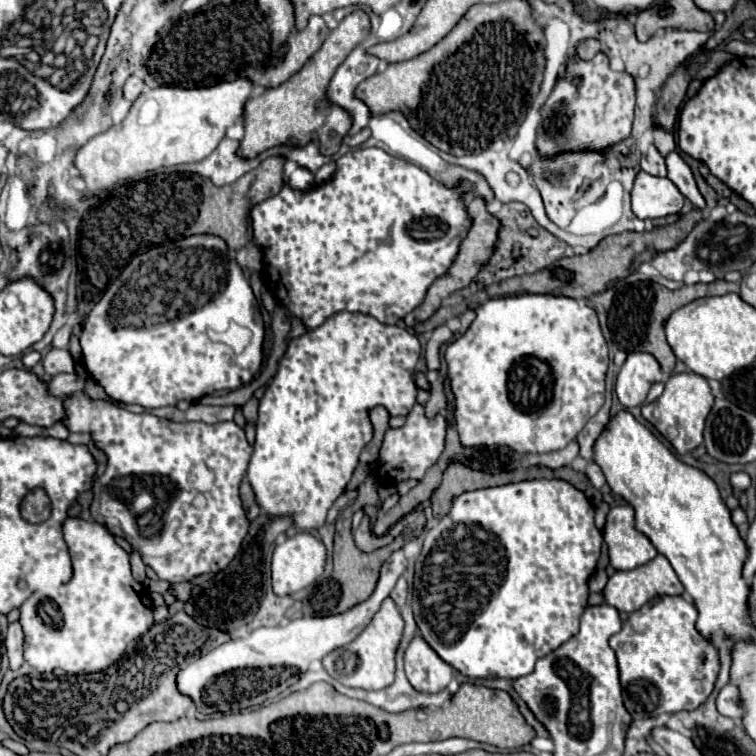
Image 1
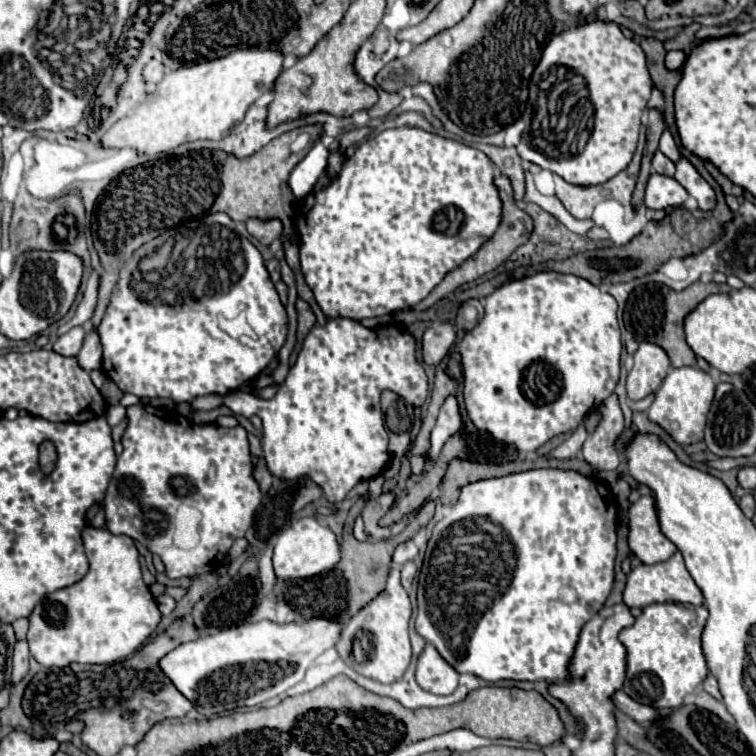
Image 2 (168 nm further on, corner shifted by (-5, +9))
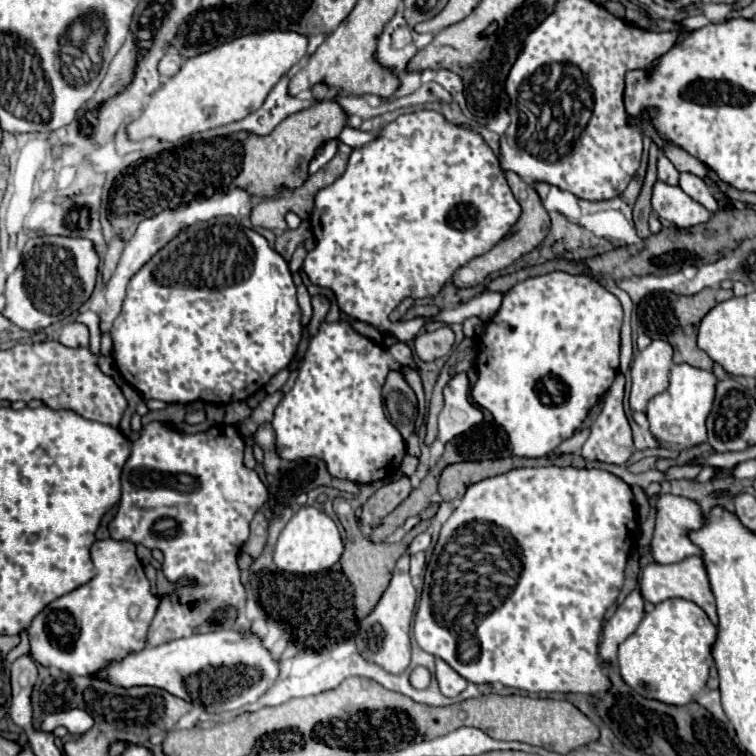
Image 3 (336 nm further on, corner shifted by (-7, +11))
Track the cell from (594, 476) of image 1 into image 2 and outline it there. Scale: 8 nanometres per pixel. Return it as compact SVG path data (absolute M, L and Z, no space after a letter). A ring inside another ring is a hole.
M612 393L598 407L598 411L602 413L602 421L582 445L582 455L592 469L614 471L620 465L620 453L616 451L616 441L624 431L624 417L616 393Z

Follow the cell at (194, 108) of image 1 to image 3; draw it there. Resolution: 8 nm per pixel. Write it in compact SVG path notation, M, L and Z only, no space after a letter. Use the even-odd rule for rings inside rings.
M252 33L186 59L180 71L152 93L142 115L126 127L128 139L140 141L154 137L182 146L188 143L182 137L194 133L200 133L202 140L226 134L232 121L244 119L264 103L280 77L306 55L306 45L308 39L298 33Z

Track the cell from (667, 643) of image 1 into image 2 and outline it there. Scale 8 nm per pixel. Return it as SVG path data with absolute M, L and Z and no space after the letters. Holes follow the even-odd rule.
M668 601L644 607L634 625L620 631L620 641L626 647L626 681L622 691L634 701L654 709L680 707L684 697L694 693L708 675L700 647L700 635L706 619L706 607L691 604Z

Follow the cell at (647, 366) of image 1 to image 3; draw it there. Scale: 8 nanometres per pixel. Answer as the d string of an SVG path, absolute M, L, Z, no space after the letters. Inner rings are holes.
M652 341L632 363L630 407L644 411L648 401L668 387L668 371L672 367L672 347L666 341Z

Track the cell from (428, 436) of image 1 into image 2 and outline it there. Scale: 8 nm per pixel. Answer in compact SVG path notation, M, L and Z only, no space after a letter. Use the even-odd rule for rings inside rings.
M450 395L450 397L444 401L444 405L442 405L442 411L440 411L440 415L438 415L438 421L436 421L436 427L432 429L432 437L430 437L432 447L430 447L430 451L428 451L428 457L430 457L432 461L438 459L442 445L444 445L454 433L460 431L462 423L464 423L464 421L462 421L462 415L460 415L458 401L456 401L454 395Z

